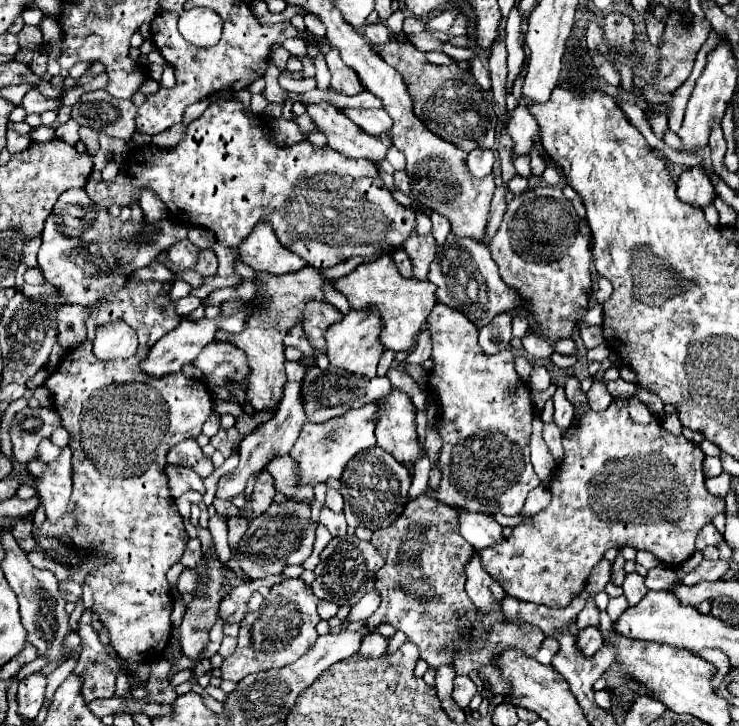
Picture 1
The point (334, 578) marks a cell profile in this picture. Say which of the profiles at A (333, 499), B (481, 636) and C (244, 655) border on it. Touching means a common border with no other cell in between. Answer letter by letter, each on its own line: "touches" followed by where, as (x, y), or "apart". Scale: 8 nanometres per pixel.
A: apart
B: touches (381, 566)
C: touches (314, 593)

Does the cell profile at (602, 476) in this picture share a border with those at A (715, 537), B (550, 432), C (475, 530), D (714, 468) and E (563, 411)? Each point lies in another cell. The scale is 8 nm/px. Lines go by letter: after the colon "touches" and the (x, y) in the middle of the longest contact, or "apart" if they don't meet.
A: touches (698, 534)
B: touches (563, 449)
C: touches (492, 545)
D: touches (703, 470)
E: touches (571, 422)

